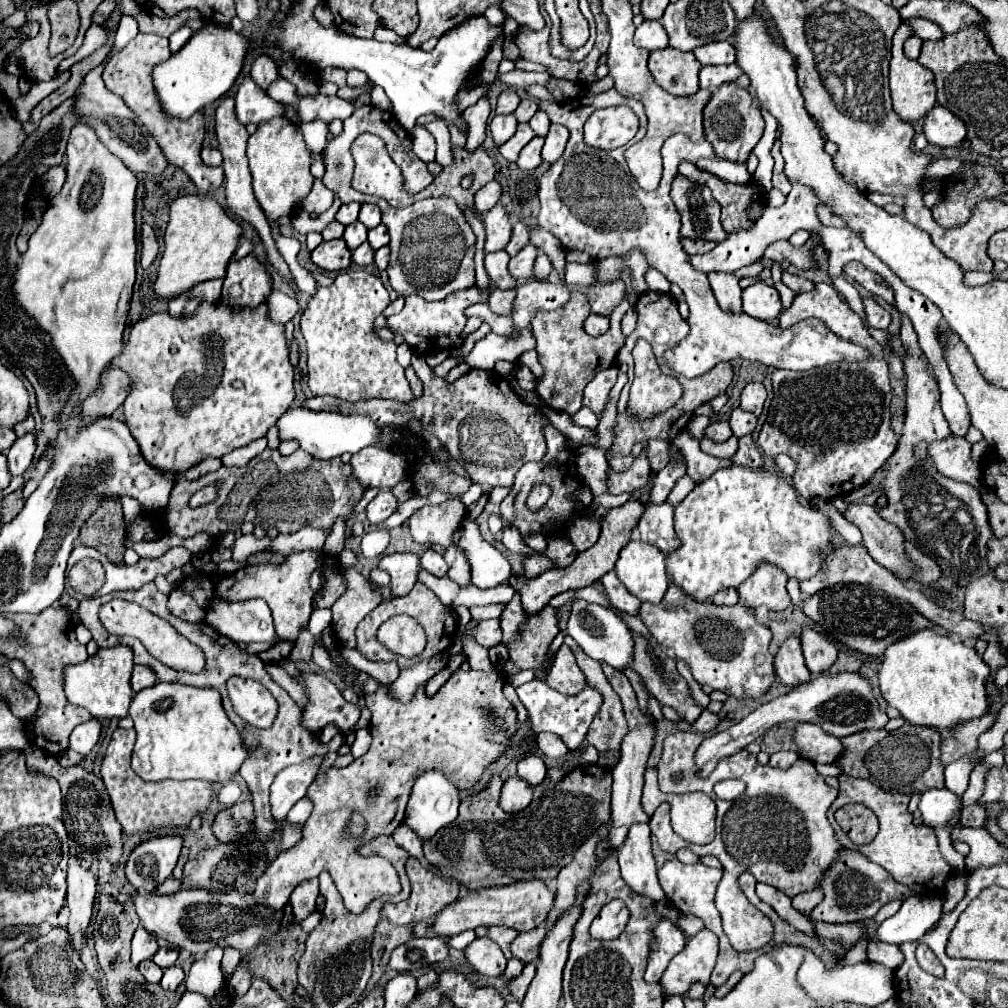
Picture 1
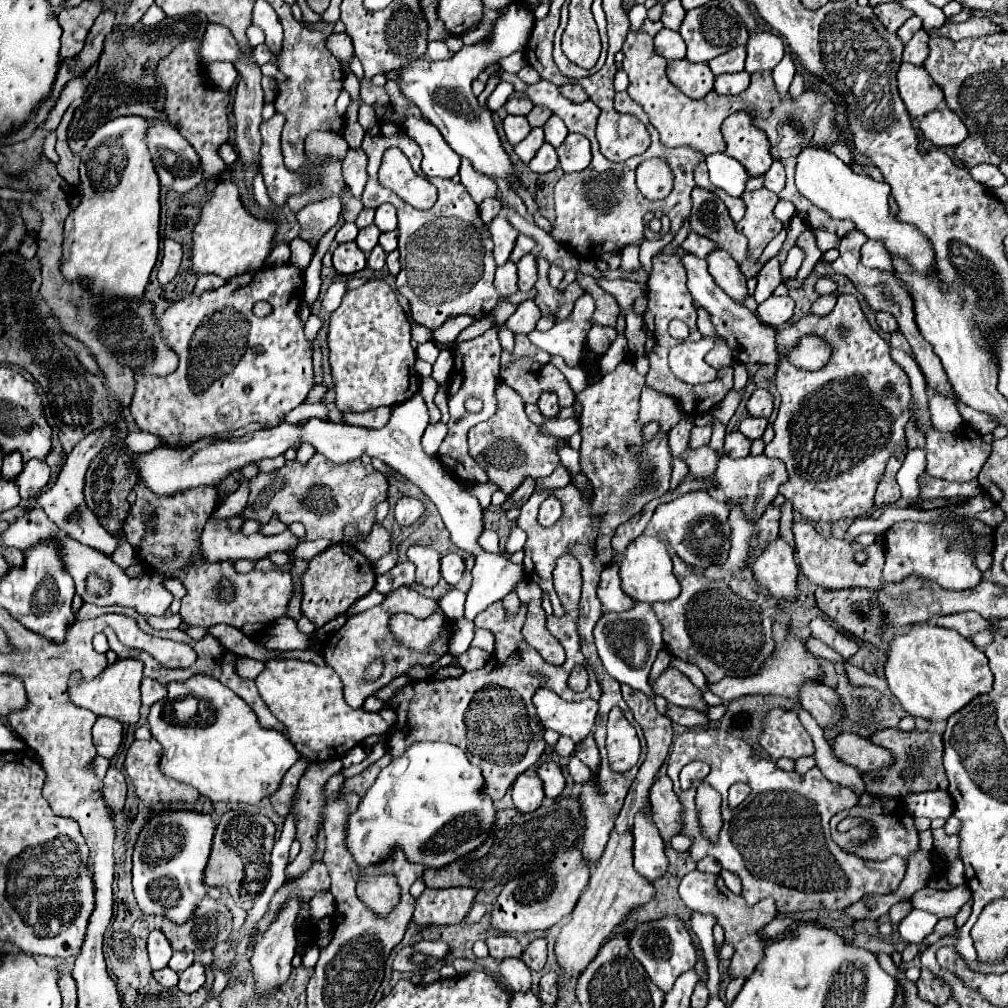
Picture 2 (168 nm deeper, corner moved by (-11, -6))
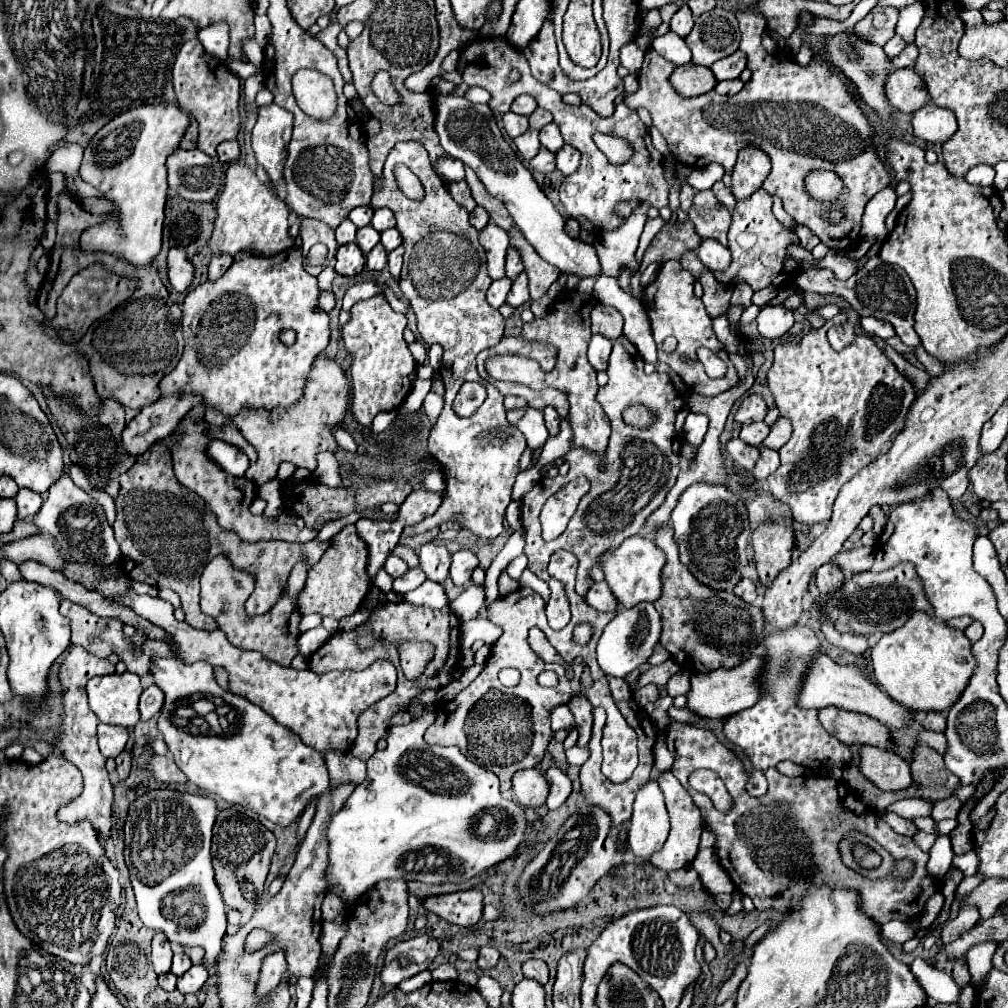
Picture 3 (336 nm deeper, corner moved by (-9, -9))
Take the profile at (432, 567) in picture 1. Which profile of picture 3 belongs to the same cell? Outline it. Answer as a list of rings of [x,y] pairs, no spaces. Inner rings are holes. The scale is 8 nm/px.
[[[457,551],[451,557],[451,569],[449,569],[449,577],[453,579],[455,585],[463,587],[471,581],[471,573],[477,567],[477,557],[471,551]]]

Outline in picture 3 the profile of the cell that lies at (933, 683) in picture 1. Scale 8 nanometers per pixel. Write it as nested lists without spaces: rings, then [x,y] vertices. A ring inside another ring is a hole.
[[[919,611],[909,617],[905,627],[879,639],[879,643],[871,649],[871,665],[877,683],[893,701],[917,713],[941,713],[957,703],[969,685],[969,679],[975,675],[977,661],[971,651],[971,641],[963,635],[963,631],[937,623],[931,615]]]

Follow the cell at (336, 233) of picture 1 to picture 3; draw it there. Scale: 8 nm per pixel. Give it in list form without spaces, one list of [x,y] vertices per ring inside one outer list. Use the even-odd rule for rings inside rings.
[[[345,219],[345,221],[335,229],[337,243],[339,243],[339,245],[347,245],[347,243],[355,241],[355,233],[357,233],[357,227],[355,227],[349,219]]]

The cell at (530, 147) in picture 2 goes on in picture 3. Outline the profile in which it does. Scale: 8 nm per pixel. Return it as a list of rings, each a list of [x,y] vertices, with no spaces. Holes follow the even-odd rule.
[[[529,129],[529,131],[523,133],[521,137],[517,137],[513,143],[517,145],[519,153],[521,153],[527,161],[531,161],[531,159],[539,153],[539,149],[541,149],[541,143],[539,143],[539,131],[533,131],[533,129]]]

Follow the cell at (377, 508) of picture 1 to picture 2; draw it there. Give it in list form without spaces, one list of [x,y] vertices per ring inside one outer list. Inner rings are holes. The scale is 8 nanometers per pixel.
[[[401,498],[395,506],[395,520],[401,524],[401,526],[411,526],[415,524],[421,516],[425,514],[425,504],[419,500],[419,498]]]

